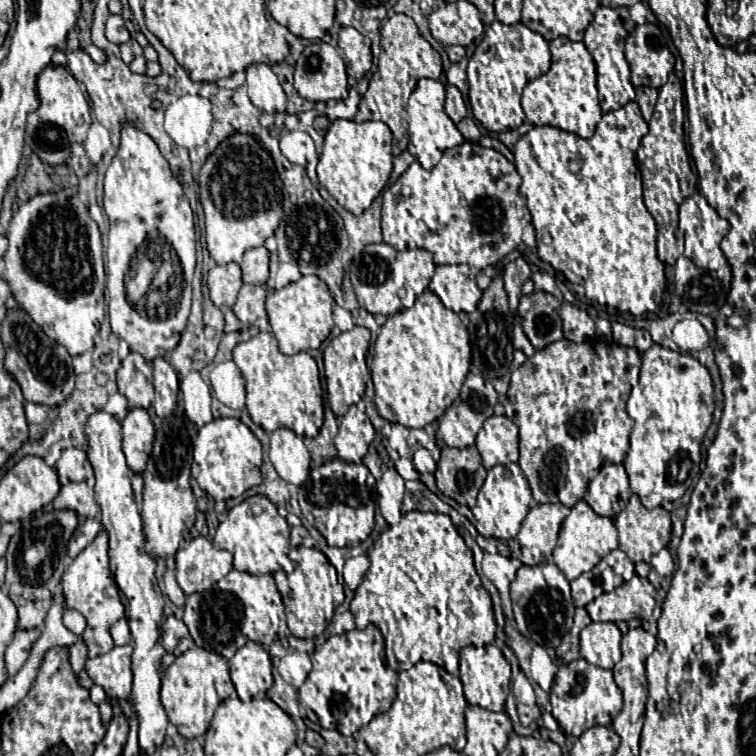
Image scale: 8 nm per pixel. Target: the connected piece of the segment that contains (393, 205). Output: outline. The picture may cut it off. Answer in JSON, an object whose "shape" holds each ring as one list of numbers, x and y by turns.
{"shape":[[463,142,461,146,443,152,443,158,433,170,425,170,419,162,413,162,383,194,383,242,398,251,425,248,433,254,435,264,469,264,469,268,477,274,485,266,493,266,503,260,521,244,525,214,527,222,531,222,531,214,525,206,525,198,519,194,519,184,521,176,517,174,515,164,511,164,501,152,483,148,477,142]]}

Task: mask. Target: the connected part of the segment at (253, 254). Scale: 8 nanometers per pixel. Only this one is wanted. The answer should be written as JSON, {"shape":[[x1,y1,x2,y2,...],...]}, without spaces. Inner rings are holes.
{"shape":[[265,246,245,252,241,262,245,284,265,284,269,278,269,250]]}

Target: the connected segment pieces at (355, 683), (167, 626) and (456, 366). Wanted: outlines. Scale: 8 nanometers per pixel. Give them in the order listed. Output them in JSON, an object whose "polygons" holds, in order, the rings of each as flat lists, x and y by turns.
{"polygons":[[[367,626,365,630,351,630,343,634,329,636,325,644,313,652,311,662,313,670,309,672,304,684,298,690,299,703,306,711,306,717,325,729,337,729,343,736,351,736,369,720,381,712,387,712,395,700,395,682,398,674,387,666,385,660,385,640,381,638,379,628]],[[169,616,165,622,163,622,163,626,161,626,161,644,163,644,163,648,167,650,167,652,173,652,175,650,175,646,179,644,179,640,183,638,183,636,187,636,189,632,187,632,187,626,183,624,183,620,177,620,175,616]],[[425,290,415,306,387,318,375,342,371,376,379,415,407,428,423,428,437,420,459,396,471,366,471,346,465,324,445,308,437,294]]]}

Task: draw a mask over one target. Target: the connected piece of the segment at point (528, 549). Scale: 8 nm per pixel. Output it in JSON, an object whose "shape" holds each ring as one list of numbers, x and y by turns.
{"shape":[[535,504,525,516,519,534,507,542,511,557,519,559,524,565,537,565,543,562,553,562,553,548,557,544,557,534,561,522,569,516,569,508,563,504]]}

